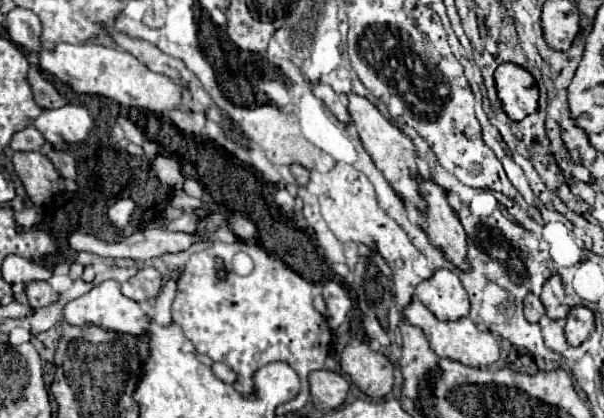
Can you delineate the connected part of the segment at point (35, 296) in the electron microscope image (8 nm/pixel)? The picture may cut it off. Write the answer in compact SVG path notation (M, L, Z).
M30 281L26 283L26 295L28 295L28 305L32 309L46 307L58 299L58 293L50 287L46 281Z

